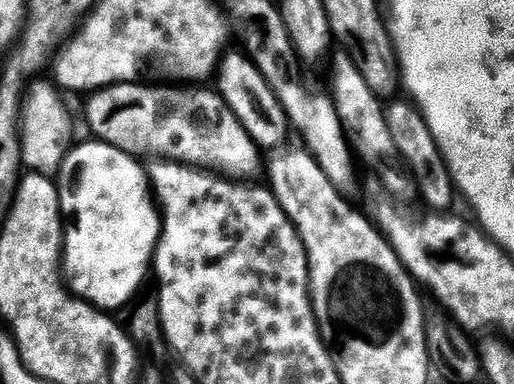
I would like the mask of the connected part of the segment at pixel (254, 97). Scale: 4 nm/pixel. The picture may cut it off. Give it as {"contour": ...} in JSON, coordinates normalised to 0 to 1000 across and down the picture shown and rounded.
{"contour":[[[465,130],[459,133],[447,135],[444,146],[438,141],[426,156],[426,247],[444,271],[444,279],[459,299],[463,315],[475,328],[479,346],[502,385],[516,388],[521,378],[525,378],[523,383],[535,380],[553,367],[549,362],[560,341],[564,346],[560,297],[549,284],[541,253],[525,232],[525,221],[518,221],[518,201],[510,201],[510,190],[481,143]]]}

